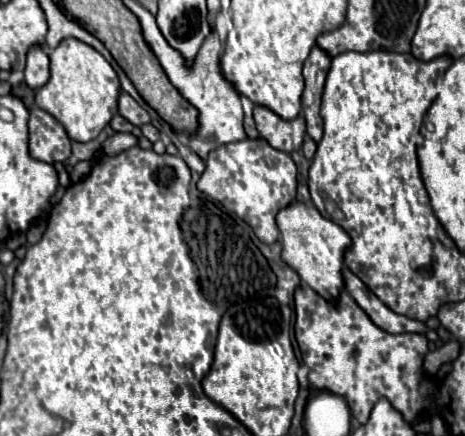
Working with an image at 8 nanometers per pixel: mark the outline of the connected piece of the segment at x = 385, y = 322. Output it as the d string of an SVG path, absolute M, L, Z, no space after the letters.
M343 268L343 276L345 276L345 288L347 292L355 298L355 302L367 312L367 316L385 332L391 334L401 334L401 332L421 332L423 322L413 320L409 316L401 316L393 310L389 310L389 306L385 306L353 272L349 272L349 268Z

